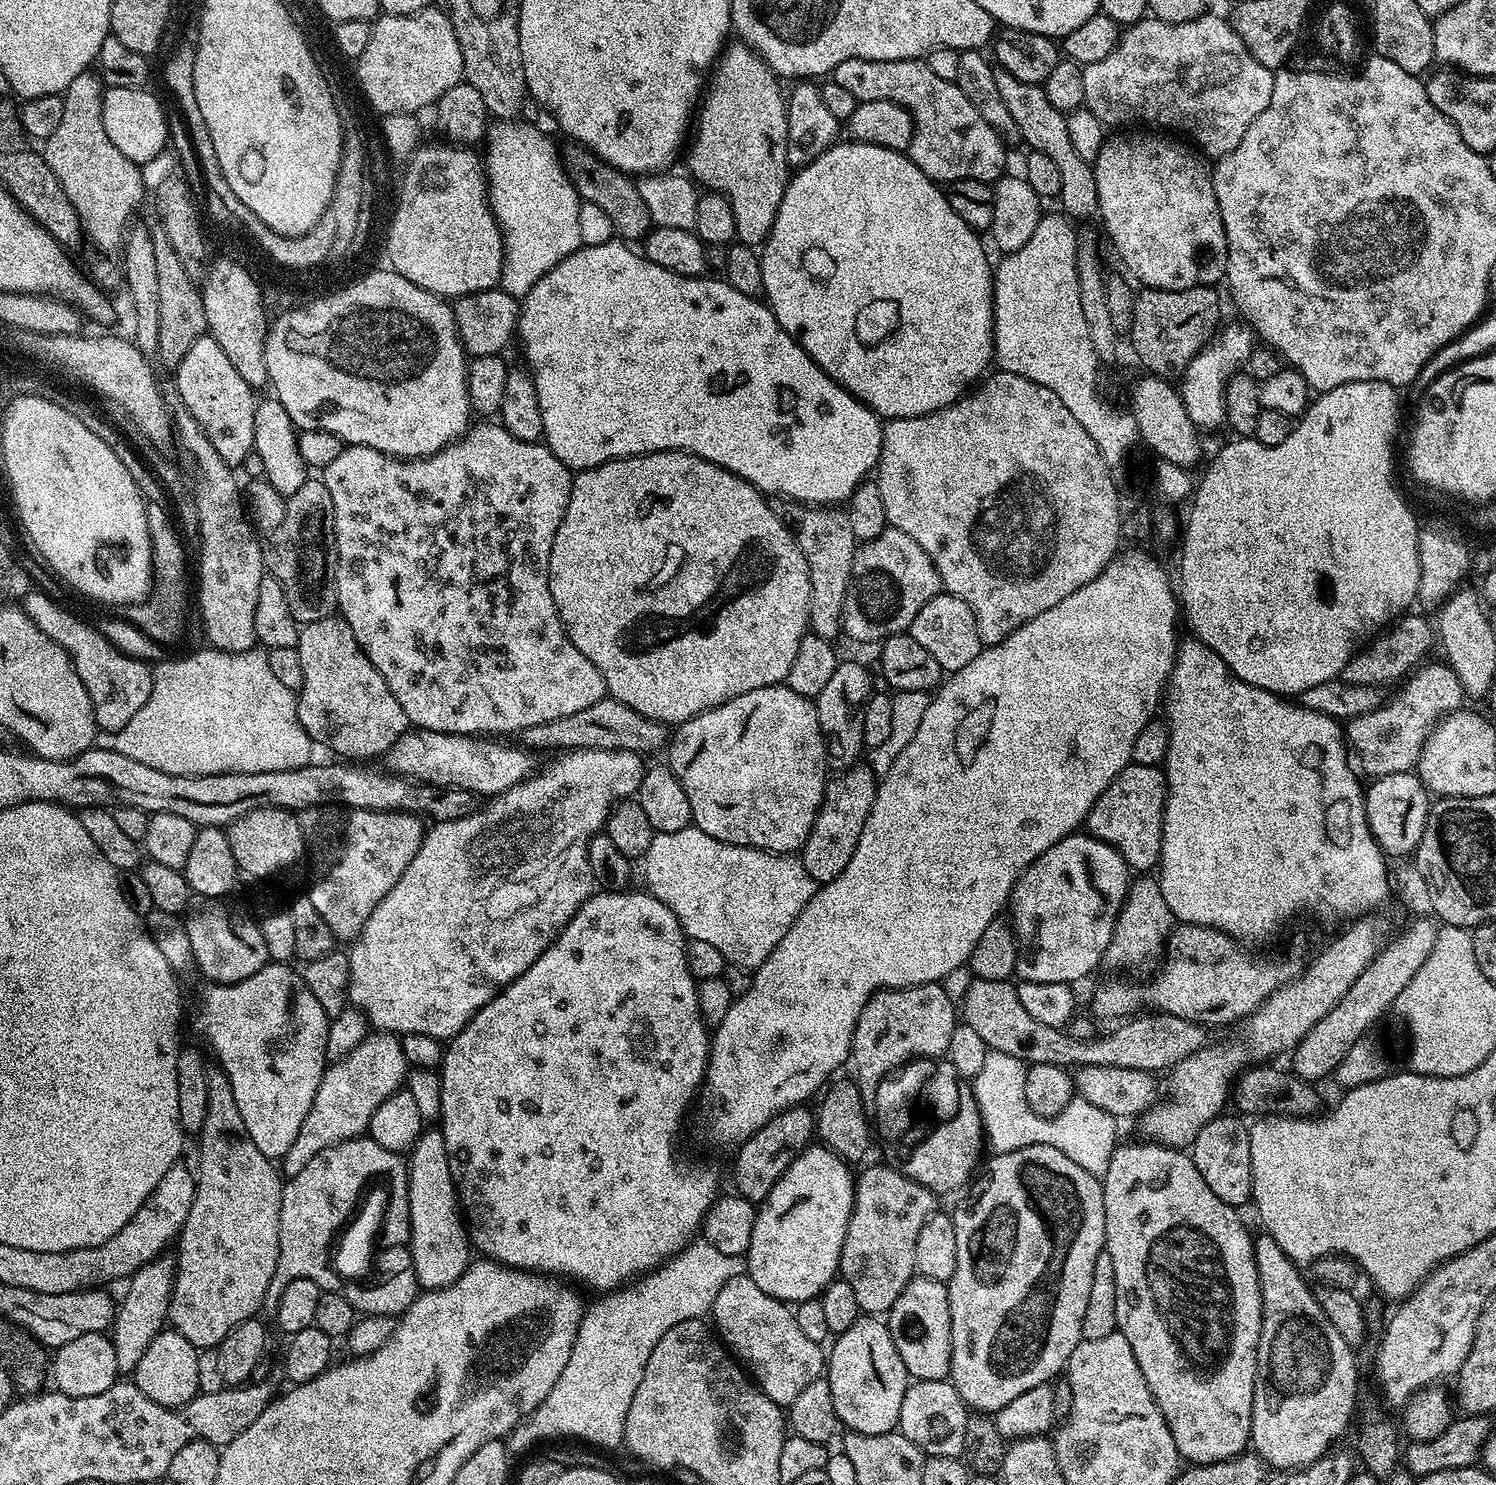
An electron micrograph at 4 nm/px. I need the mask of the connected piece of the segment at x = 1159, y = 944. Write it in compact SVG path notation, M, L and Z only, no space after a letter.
M1152 878L1131 881L1128 898L1120 907L1120 915L1116 917L1112 941L1104 951L1102 964L1105 969L1144 968L1147 964L1155 965L1161 959L1165 942L1174 931L1174 917L1170 906L1166 906L1166 898L1162 898L1159 883L1155 879L1148 879Z

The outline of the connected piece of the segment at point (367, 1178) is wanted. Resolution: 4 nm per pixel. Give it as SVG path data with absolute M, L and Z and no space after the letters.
M355 1136L353 1140L338 1142L334 1146L326 1146L326 1150L318 1150L298 1174L284 1180L282 1190L282 1214L278 1214L278 1266L274 1266L274 1278L270 1278L270 1286L266 1290L263 1311L275 1313L278 1298L282 1298L282 1290L290 1286L298 1278L310 1278L322 1290L337 1287L338 1275L333 1268L333 1253L330 1249L337 1239L338 1233L345 1227L346 1221L353 1215L354 1209L361 1203L362 1193L373 1183L375 1176L388 1176L388 1209L385 1210L383 1229L378 1237L380 1248L393 1248L399 1244L407 1245L410 1240L410 1206L408 1205L408 1161L401 1153L386 1150L386 1146L378 1146L371 1136Z

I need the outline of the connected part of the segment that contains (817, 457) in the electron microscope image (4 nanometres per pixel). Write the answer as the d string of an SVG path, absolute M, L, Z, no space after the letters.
M612 239L602 246L579 247L576 251L566 257L562 262L558 262L558 266L554 266L545 276L538 282L534 282L534 286L522 298L522 311L520 314L520 323L518 325L519 339L524 339L524 356L527 367L532 374L532 380L536 384L538 390L538 406L542 406L542 426L544 427L543 443L548 445L552 453L563 462L567 468L573 470L583 470L585 468L596 468L599 464L604 464L607 460L618 460L626 456L643 456L645 452L671 452L679 450L682 452L692 452L695 456L706 458L710 462L720 464L726 470L730 470L734 474L738 474L738 478L742 478L746 482L750 482L758 489L759 492L771 494L771 492L781 492L782 495L788 496L789 501L797 504L806 504L809 506L840 506L843 505L850 497L852 497L858 485L864 480L869 479L870 473L880 463L880 451L882 450L882 434L884 433L884 424L881 417L877 416L871 408L867 408L860 399L854 394L850 394L843 388L834 378L830 378L830 374L826 374L821 368L815 364L810 358L810 354L804 352L804 348L790 334L786 334L786 330L782 330L782 326L778 322L778 318L774 318L772 309L768 307L763 299L747 297L741 291L736 290L734 286L727 283L724 278L718 280L708 280L707 275L702 276L683 276L682 274L674 274L670 270L666 270L662 266L658 266L654 262L650 262L639 251L631 252L627 243L621 242L619 239Z

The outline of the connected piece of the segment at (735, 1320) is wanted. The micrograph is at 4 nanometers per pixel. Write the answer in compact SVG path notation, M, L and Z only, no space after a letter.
M746 1274L730 1278L730 1282L718 1290L710 1320L724 1347L746 1366L760 1391L778 1405L792 1404L794 1398L798 1398L810 1382L821 1379L825 1371L825 1349L802 1334L795 1311L783 1300L770 1298L770 1294L765 1294Z

